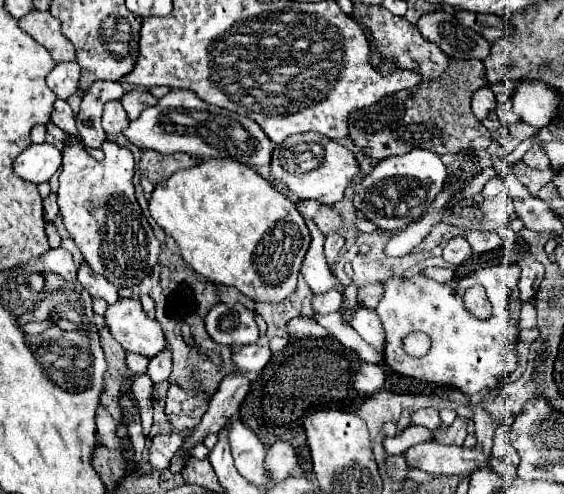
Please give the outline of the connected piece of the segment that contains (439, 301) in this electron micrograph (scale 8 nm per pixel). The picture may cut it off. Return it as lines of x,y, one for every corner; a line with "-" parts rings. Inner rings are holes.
490,266
482,268
470,276
450,280
450,282
436,282
426,276
412,276
412,278
388,278
384,282
384,294
382,300
376,306
376,314
382,320
384,332
386,332
386,344
384,344
384,362
400,376
424,380
432,384
450,384
466,394
482,394
498,390
500,382
506,380
518,366
518,320
520,320
520,298
518,298
518,276
520,268
514,266
-
472,286
482,286
486,290
486,298
492,304
492,316
486,320
480,320
472,316
464,308
464,290
-
410,332
426,332
430,336
430,350
422,358
410,358
402,348
402,338

